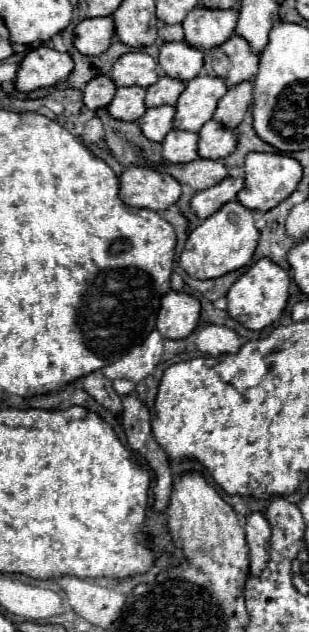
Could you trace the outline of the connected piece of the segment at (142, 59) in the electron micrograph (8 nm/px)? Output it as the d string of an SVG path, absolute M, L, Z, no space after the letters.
M143 52L123 54L111 68L111 80L117 86L151 86L159 80L155 72L157 62Z

